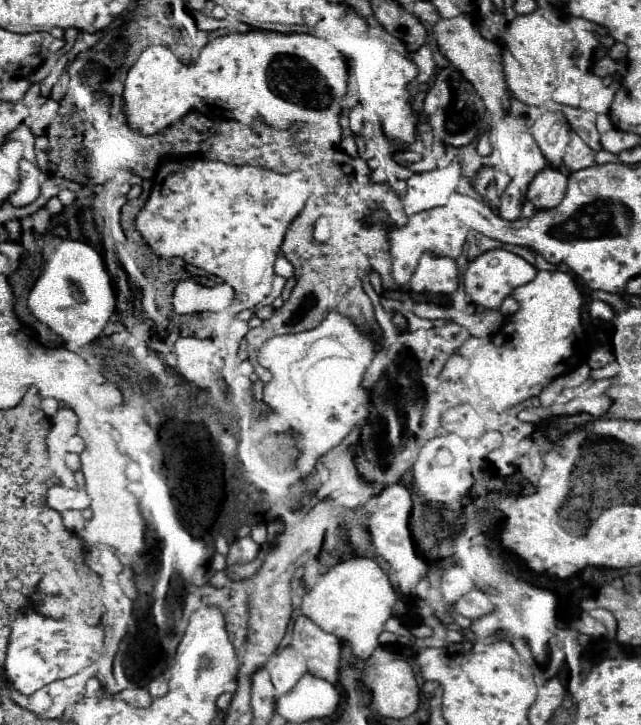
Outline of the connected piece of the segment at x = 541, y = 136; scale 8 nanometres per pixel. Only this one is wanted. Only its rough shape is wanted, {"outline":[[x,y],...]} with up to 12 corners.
{"outline":[[543,114],[531,136],[549,168],[559,170],[569,146],[561,114]]}

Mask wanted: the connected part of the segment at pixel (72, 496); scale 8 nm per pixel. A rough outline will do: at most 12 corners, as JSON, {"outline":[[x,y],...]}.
{"outline":[[61,484],[47,490],[45,504],[55,512],[83,510],[91,504],[85,490]]}

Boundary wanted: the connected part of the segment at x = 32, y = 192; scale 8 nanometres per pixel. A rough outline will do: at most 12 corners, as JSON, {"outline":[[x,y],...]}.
{"outline":[[31,162],[19,164],[19,188],[7,198],[25,206],[39,196],[45,174]]}

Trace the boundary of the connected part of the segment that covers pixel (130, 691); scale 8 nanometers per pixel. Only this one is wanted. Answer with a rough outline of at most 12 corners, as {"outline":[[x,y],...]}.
{"outline":[[143,686],[127,688],[115,696],[133,704],[149,706],[153,694]]}

